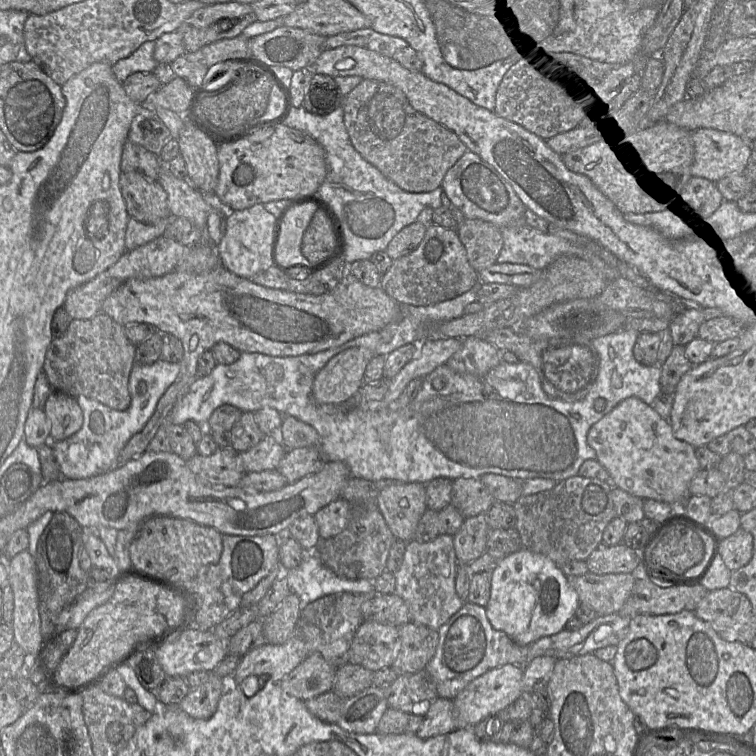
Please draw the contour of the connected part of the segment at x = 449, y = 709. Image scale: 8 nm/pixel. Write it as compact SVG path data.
M438 697L424 714L409 713L408 724L403 733L427 739L456 729L458 725L454 717L453 700Z

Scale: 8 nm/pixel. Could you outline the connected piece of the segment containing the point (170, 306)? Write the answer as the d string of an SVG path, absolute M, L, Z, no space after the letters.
M220 265L202 274L172 271L160 277L129 279L107 297L101 312L122 326L151 324L182 342L182 371L177 379L180 400L198 377L199 357L218 343L270 356L315 354L381 330L399 318L400 303L381 287L368 287L350 273L331 292L311 295L267 288Z

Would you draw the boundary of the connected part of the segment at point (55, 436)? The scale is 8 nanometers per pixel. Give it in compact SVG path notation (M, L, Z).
M54 391L43 409L50 423L51 443L72 436L82 427L83 411L75 397Z

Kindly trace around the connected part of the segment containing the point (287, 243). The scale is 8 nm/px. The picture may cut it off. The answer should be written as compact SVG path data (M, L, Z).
M305 203L287 212L281 223L279 238L274 250L274 265L287 269L293 266L306 267L311 264L302 254L301 243L304 231L316 210L314 203Z

